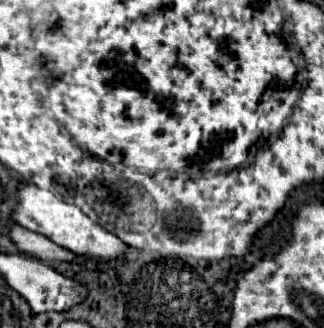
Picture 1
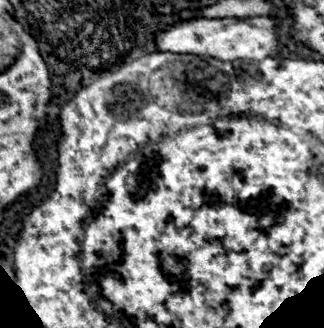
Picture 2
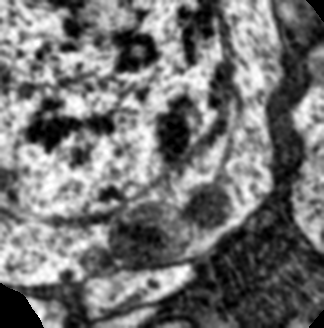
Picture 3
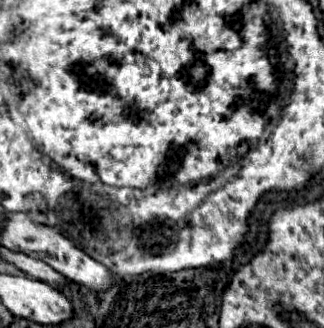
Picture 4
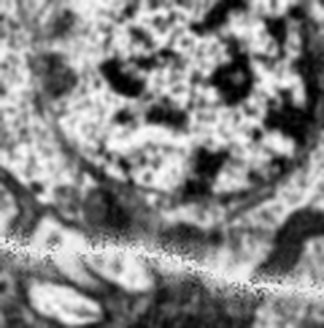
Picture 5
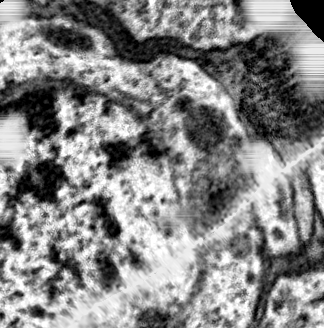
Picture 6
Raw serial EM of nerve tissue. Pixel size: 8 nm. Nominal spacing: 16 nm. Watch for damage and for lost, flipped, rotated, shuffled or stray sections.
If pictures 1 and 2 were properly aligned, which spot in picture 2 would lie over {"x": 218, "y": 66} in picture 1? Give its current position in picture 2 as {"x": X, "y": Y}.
{"x": 180, "y": 258}

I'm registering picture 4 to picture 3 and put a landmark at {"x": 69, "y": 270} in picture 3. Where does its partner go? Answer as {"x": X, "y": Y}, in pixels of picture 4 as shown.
{"x": 9, "y": 192}

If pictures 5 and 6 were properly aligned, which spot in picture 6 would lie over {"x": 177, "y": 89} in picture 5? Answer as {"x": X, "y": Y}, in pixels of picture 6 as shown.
{"x": 78, "y": 222}

